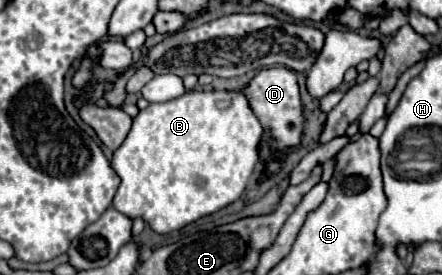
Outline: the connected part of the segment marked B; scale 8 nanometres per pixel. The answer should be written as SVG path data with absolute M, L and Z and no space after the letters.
M187 91L173 101L151 103L139 111L123 145L113 151L111 167L119 175L121 185L111 207L129 219L141 217L159 235L183 229L241 197L259 161L257 145L261 137L263 127L259 119L255 119L255 113L247 107L247 99L237 91Z

